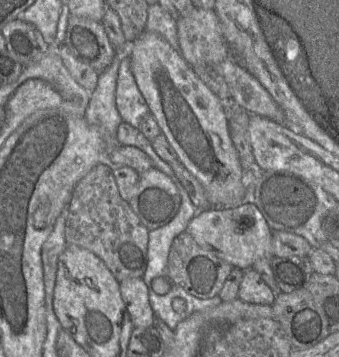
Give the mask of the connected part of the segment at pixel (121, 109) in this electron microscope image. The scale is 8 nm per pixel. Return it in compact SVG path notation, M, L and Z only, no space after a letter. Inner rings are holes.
M130 60L121 61L115 92L117 110L123 123L138 128L144 116L149 112L130 68Z

